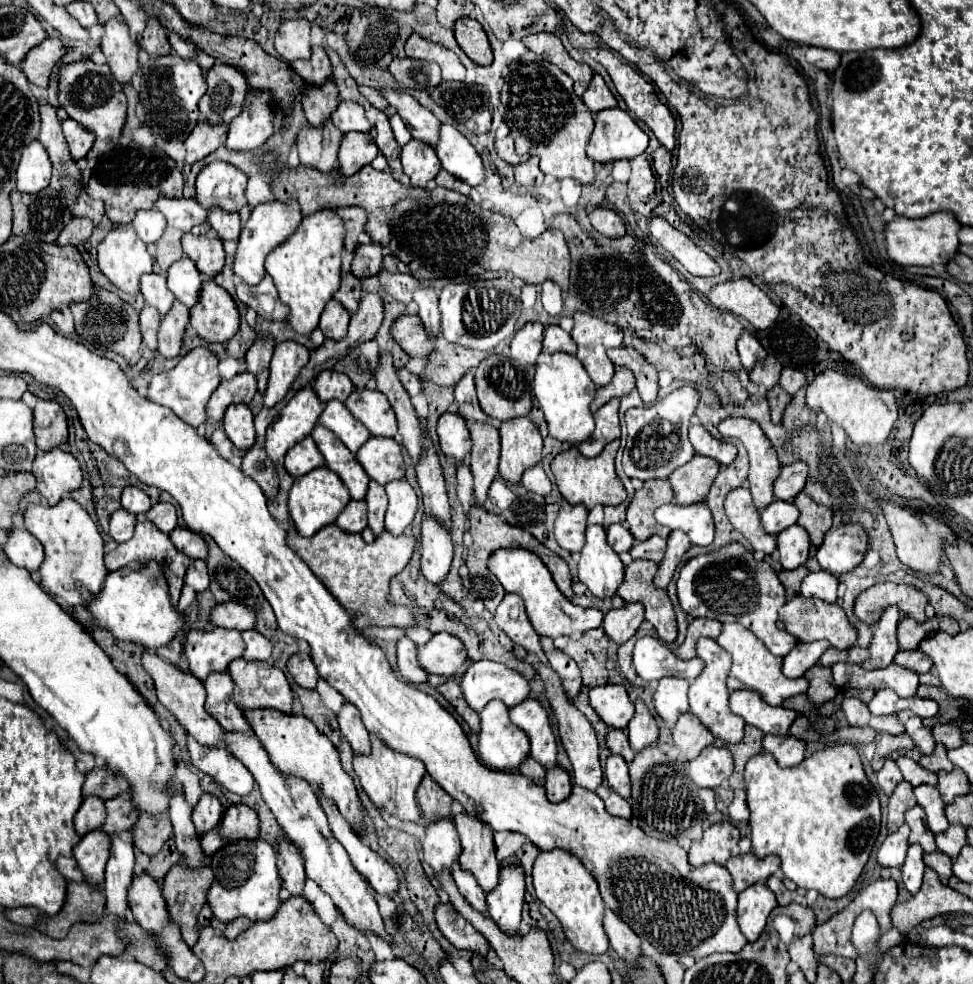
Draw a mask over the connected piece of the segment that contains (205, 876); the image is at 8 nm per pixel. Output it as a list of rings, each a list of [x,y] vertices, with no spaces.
[[[204,853],[204,863],[200,869],[188,869],[186,863],[178,863],[174,865],[168,875],[164,877],[164,887],[162,887],[162,893],[164,893],[164,899],[166,899],[166,905],[168,905],[168,911],[170,911],[170,919],[176,921],[182,929],[182,937],[184,941],[192,947],[196,945],[198,941],[198,913],[202,909],[202,905],[206,903],[206,893],[212,885],[212,869],[210,869],[210,861],[212,857]]]

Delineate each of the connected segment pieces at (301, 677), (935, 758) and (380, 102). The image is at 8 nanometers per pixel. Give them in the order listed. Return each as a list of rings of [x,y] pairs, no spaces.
[[[294,653],[290,659],[288,659],[288,673],[294,677],[294,681],[304,687],[304,689],[314,689],[316,687],[316,681],[318,681],[318,673],[316,673],[316,667],[312,663],[312,659],[304,653]]]
[[[940,743],[936,745],[934,753],[924,755],[924,757],[920,759],[920,765],[922,765],[922,767],[926,767],[928,771],[934,771],[934,773],[954,769],[954,765],[952,765],[952,763],[948,761],[948,757],[946,757],[946,747],[944,747],[944,745],[940,745]]]
[[[362,85],[360,87],[360,93],[376,107],[376,109],[380,109],[380,111],[384,111],[388,117],[390,115],[394,115],[396,113],[396,109],[392,109],[392,105],[388,105],[388,101],[384,101],[384,97],[376,91],[376,89],[372,89],[372,87],[366,87],[366,85]]]

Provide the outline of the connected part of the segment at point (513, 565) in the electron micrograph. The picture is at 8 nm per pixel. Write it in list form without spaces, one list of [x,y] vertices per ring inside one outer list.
[[[520,547],[496,549],[494,555],[488,559],[488,569],[498,577],[498,581],[504,585],[504,589],[508,593],[520,593],[524,597],[528,619],[534,625],[538,635],[548,635],[554,639],[558,635],[570,635],[572,631],[584,633],[584,631],[590,631],[590,629],[596,629],[602,625],[604,613],[598,609],[580,607],[580,621],[576,621],[576,617],[568,617],[568,613],[564,613],[564,605],[568,605],[570,601],[558,591],[548,567],[542,563],[542,559],[528,549],[520,549]]]

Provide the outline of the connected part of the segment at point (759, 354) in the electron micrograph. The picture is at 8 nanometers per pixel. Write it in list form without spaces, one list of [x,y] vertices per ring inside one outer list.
[[[744,331],[738,339],[738,353],[746,371],[750,371],[756,361],[762,361],[768,355],[766,349],[760,345],[760,341],[748,331]]]

